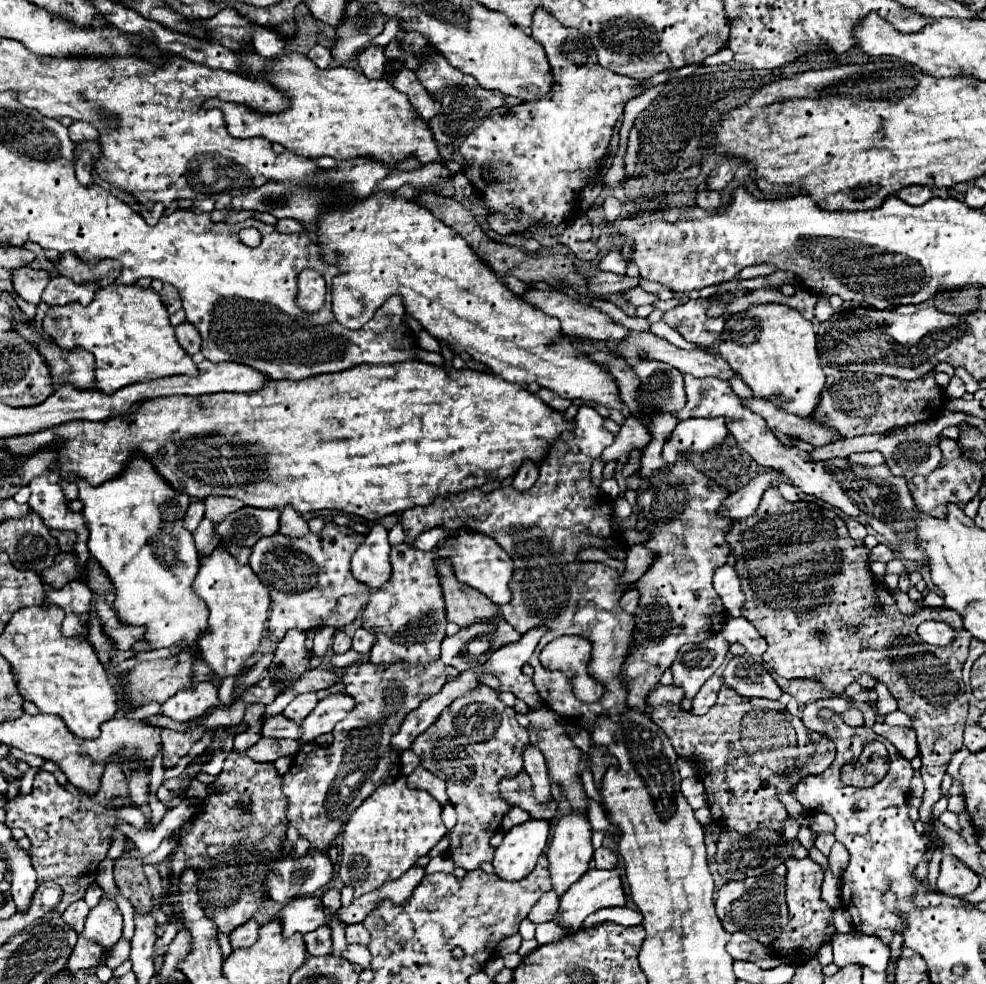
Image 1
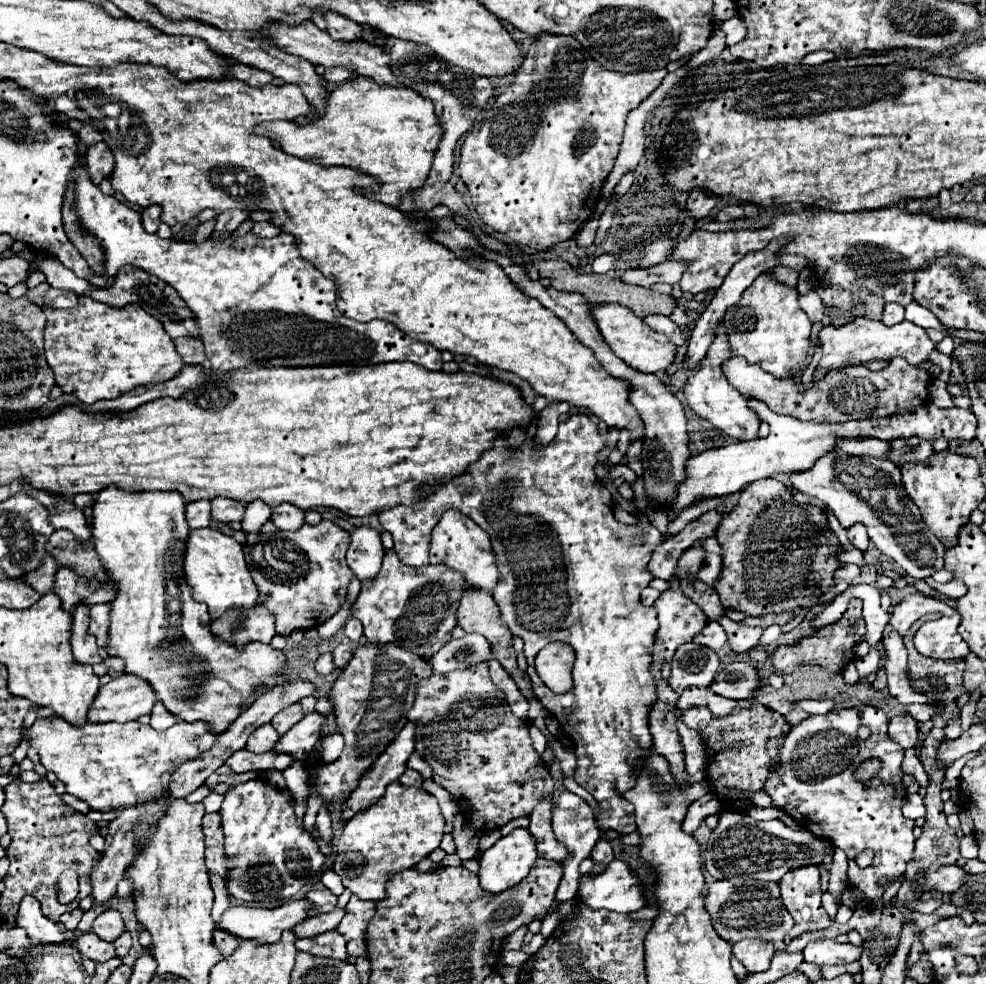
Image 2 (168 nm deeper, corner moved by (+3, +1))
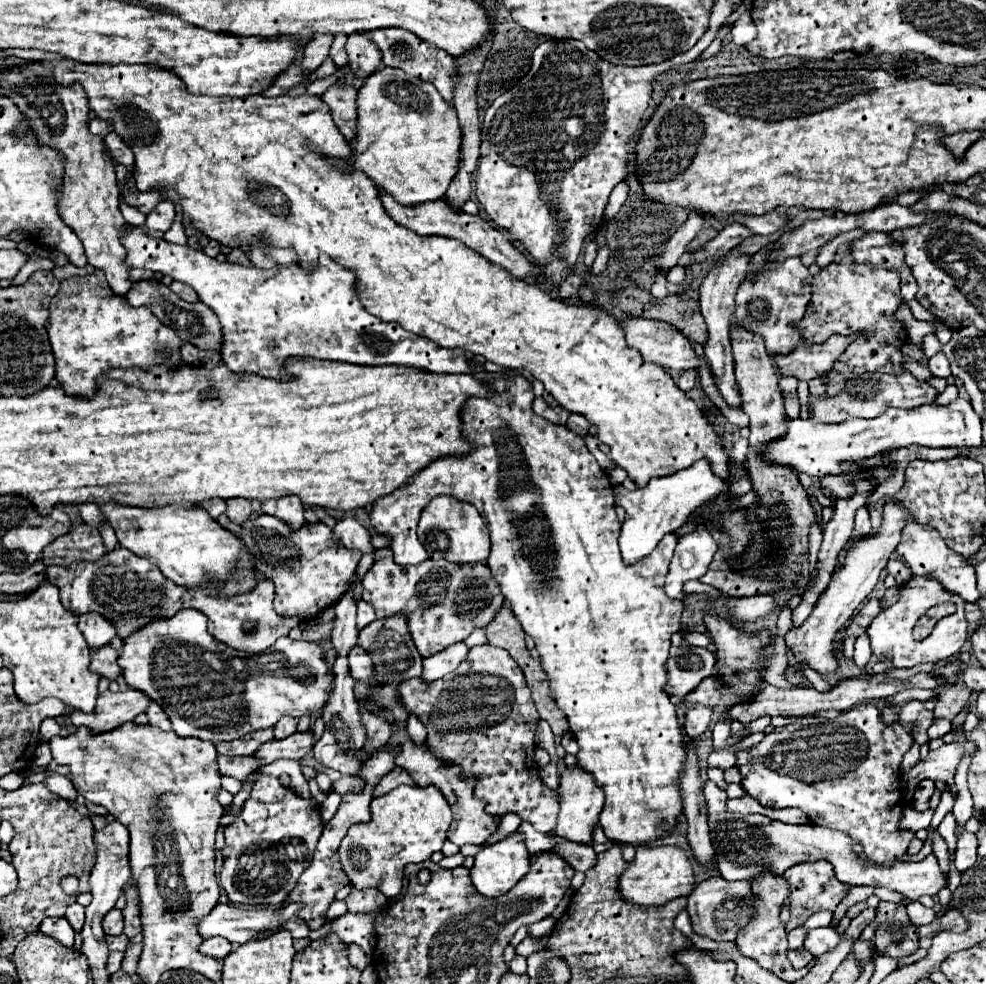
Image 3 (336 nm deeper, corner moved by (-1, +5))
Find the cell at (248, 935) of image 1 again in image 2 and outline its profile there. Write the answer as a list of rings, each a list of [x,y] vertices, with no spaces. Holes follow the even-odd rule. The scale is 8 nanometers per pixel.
[[[216,930],[214,932],[214,944],[218,946],[222,956],[230,956],[238,948],[240,942],[242,942],[240,938],[236,938],[236,936],[232,936],[232,934],[224,932],[224,930]]]

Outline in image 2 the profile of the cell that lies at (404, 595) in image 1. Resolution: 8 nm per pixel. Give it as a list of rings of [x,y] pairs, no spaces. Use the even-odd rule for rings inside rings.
[[[388,550],[376,578],[362,582],[362,592],[352,606],[352,616],[364,624],[364,636],[376,642],[394,642],[404,650],[430,658],[452,640],[456,610],[462,594],[472,586],[444,564],[438,566],[404,566],[394,550]]]

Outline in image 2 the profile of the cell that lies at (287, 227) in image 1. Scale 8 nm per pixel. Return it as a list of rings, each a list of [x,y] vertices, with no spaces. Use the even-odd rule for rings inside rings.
[[[256,222],[252,226],[252,234],[260,236],[260,238],[274,238],[280,234],[280,228],[274,228],[270,222]]]

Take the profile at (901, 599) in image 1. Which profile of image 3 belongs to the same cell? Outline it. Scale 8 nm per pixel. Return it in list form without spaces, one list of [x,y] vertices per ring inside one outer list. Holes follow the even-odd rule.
[[[912,576],[900,592],[900,600],[896,604],[892,604],[890,608],[882,610],[870,624],[870,628],[866,633],[870,636],[872,642],[872,652],[880,658],[884,658],[884,654],[888,654],[892,658],[892,664],[896,668],[912,668],[916,664],[924,664],[924,662],[942,662],[948,660],[948,656],[954,656],[958,652],[962,652],[966,640],[968,640],[968,622],[964,618],[964,602],[962,598],[958,598],[958,594],[948,592],[946,588],[942,588],[938,582],[930,580],[930,578],[918,578]],[[942,602],[954,602],[958,606],[958,610],[952,616],[942,618],[934,630],[930,632],[928,638],[916,642],[912,638],[912,628],[918,622],[918,618],[922,614],[926,614],[926,610],[930,610],[936,604]]]

